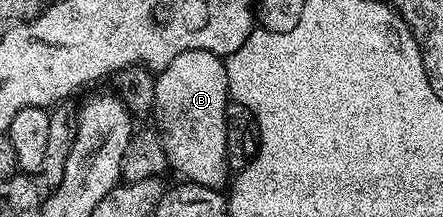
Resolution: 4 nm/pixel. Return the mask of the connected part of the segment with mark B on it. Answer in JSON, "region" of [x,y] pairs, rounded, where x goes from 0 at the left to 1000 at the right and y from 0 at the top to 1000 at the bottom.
{"region":[[[424,230],[395,263],[350,369],[345,521],[354,530],[357,608],[377,705],[381,770],[409,797],[424,839],[460,862],[497,866],[515,829],[519,783],[510,742],[510,484],[517,470],[517,378],[510,286],[465,230]]]}

